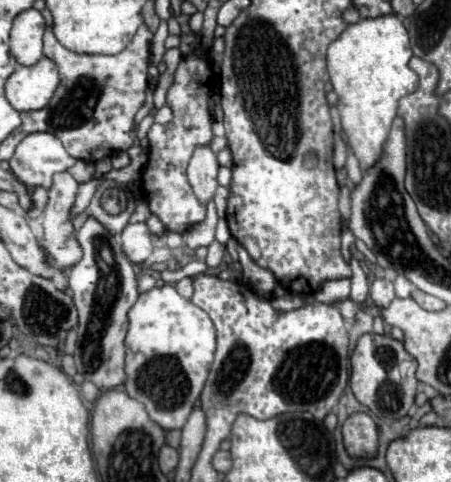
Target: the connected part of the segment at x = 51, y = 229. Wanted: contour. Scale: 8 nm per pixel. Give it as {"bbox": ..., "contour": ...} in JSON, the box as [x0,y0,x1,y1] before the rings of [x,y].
{"bbox":[40,171,82,267],"contour":[[[68,171],[56,173],[54,183],[48,189],[48,205],[44,209],[44,233],[40,245],[60,267],[70,267],[74,261],[78,261],[78,257],[82,257],[82,249],[74,237],[74,227],[68,219],[76,189],[78,183]]]}

